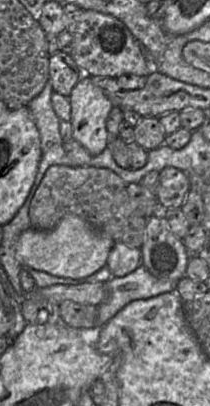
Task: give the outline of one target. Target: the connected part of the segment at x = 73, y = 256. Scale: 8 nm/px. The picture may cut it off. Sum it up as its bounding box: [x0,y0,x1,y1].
[16,214,114,279]

